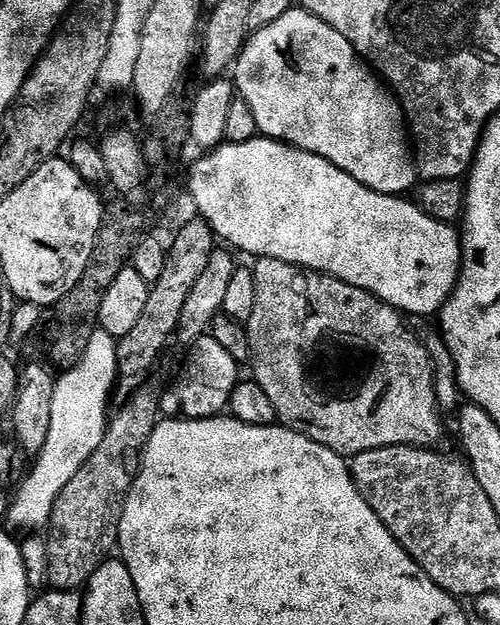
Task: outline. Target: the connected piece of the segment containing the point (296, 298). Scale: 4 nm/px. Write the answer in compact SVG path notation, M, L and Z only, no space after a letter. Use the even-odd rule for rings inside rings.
M262 258L255 264L257 266L251 267L254 276L254 316L250 316L246 324L247 341L251 350L250 368L256 373L253 374L254 380L260 385L262 392L270 396L270 404L274 404L279 425L285 426L287 430L298 432L341 456L355 456L367 450L377 450L387 446L435 447L436 441L443 436L444 430L440 427L442 414L436 405L434 362L428 359L423 344L408 331L408 326L404 323L407 321L400 311L378 300L364 289L354 288L340 278L320 274L317 270L307 271L273 258Z

